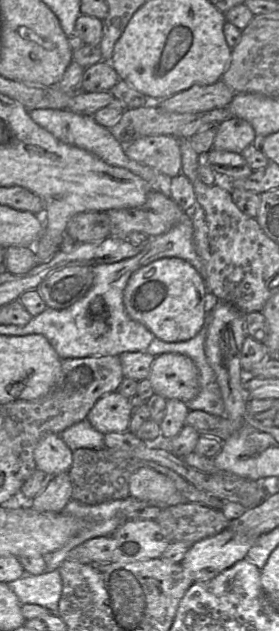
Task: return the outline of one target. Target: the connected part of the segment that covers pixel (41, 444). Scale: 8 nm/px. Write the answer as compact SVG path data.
M55 433L43 435L34 450L37 469L53 476L69 471L72 455L73 451L62 440L61 435Z

